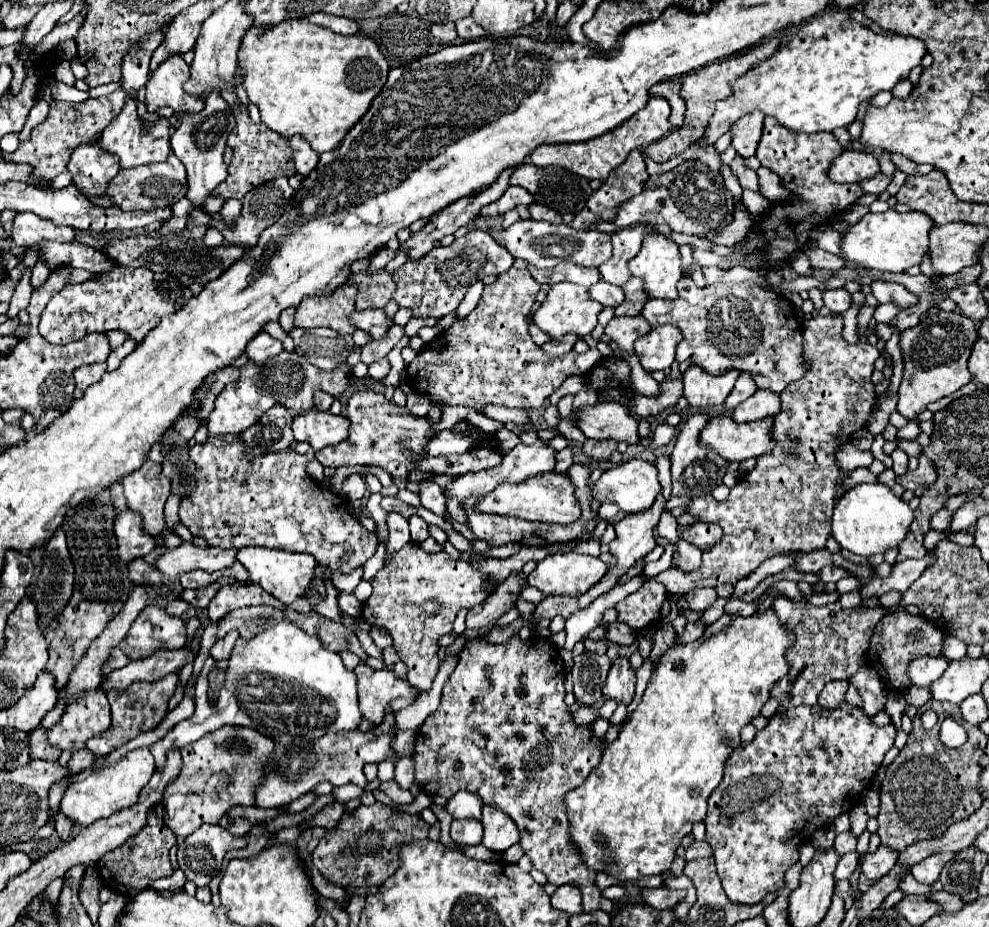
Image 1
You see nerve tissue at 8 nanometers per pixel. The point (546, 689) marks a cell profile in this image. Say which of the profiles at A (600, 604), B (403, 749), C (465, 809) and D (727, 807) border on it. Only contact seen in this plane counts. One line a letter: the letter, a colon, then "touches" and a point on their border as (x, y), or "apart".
A: touches (561, 657)
B: touches (414, 744)
C: touches (468, 791)
D: apart

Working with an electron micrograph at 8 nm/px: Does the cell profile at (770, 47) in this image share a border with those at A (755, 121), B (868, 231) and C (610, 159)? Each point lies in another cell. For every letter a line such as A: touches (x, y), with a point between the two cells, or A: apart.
A: apart
B: apart
C: touches (658, 139)

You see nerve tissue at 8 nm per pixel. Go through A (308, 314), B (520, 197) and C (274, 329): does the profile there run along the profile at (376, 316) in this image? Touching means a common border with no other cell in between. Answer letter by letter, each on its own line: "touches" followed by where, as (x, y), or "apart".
A: touches (351, 320)
B: apart
C: apart

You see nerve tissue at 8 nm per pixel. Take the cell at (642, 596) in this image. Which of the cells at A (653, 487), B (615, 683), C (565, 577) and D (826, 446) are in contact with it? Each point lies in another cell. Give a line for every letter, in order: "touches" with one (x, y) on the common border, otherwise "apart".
A: apart
B: apart
C: apart
D: touches (663, 585)

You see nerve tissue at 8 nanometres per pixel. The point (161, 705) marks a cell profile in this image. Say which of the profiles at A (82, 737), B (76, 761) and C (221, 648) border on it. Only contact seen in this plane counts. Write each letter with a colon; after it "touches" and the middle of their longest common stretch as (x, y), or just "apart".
A: touches (109, 724)
B: touches (91, 752)
C: apart

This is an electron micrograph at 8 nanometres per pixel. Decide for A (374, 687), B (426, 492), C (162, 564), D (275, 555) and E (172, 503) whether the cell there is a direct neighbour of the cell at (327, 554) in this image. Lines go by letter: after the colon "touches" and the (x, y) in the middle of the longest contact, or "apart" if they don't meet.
A: apart
B: apart
C: touches (223, 546)
D: touches (281, 549)
E: touches (178, 509)

